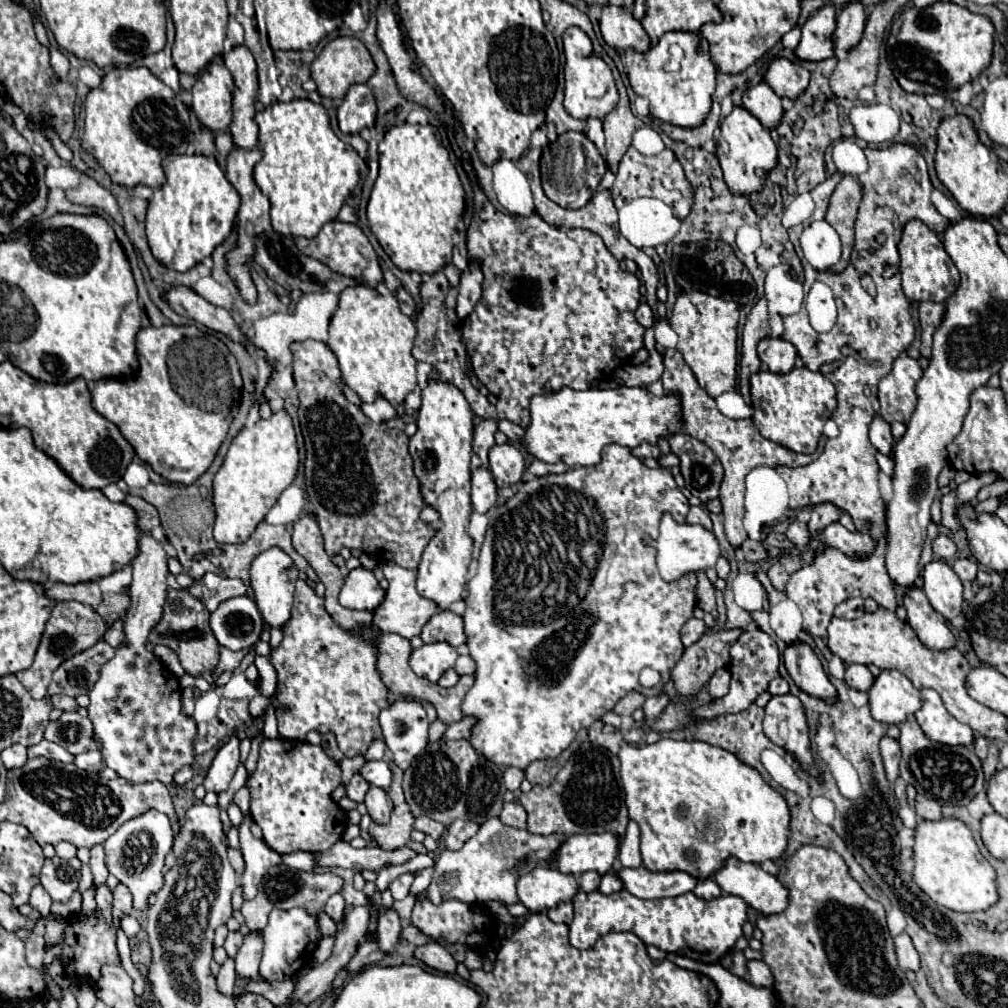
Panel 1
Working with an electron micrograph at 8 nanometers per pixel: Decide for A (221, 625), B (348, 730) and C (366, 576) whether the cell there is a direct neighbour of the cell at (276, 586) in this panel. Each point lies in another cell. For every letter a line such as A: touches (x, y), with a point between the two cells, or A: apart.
A: touches (258, 609)
B: touches (292, 604)
C: apart

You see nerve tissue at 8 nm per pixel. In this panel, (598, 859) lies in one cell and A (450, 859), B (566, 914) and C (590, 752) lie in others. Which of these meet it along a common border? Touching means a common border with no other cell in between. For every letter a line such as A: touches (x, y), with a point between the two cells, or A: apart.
A: touches (557, 850)
B: apart
C: touches (596, 831)

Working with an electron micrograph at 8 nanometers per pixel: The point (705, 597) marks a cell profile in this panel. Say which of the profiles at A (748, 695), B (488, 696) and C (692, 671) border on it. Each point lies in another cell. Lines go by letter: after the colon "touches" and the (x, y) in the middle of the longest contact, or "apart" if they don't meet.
A: apart
B: touches (695, 589)
C: touches (710, 614)

